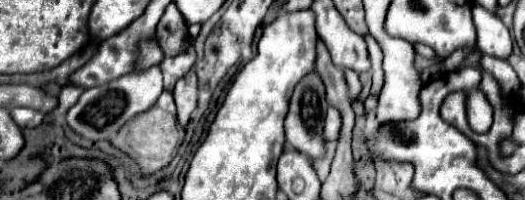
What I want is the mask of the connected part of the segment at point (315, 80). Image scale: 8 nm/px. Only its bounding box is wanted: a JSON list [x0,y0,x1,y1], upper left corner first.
[285,72,327,160]

